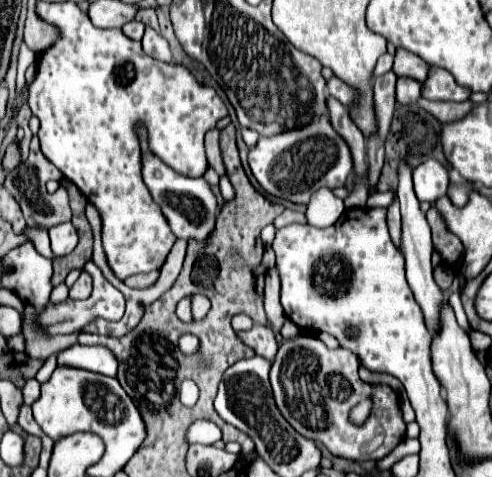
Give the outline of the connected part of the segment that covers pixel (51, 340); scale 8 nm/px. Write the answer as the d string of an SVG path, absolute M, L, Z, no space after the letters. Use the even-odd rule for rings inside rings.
M30 304L25 305L24 314L22 330L26 340L25 353L31 358L46 360L78 342L81 331L66 336L44 336L38 332L35 326L37 310Z

